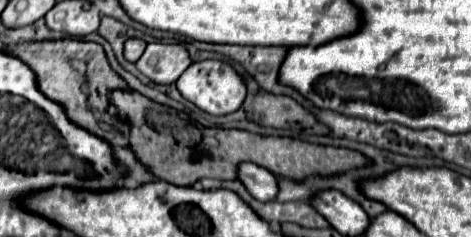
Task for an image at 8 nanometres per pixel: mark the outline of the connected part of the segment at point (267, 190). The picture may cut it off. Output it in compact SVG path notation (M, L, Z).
M245 162L239 166L239 180L245 184L245 188L253 194L253 198L261 200L261 202L271 202L277 198L279 192L279 182L277 178L251 162Z

